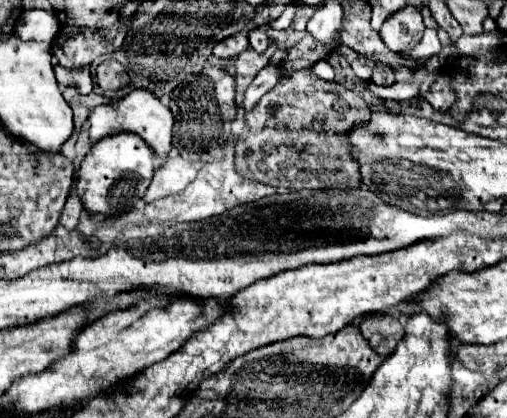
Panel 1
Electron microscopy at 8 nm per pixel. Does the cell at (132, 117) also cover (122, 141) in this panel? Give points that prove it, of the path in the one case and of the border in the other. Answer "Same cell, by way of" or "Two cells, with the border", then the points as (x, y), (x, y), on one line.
Two cells, with the border (101, 138), (106, 138), (111, 134), (122, 131), (134, 132), (141, 138), (144, 138), (145, 142), (148, 142), (149, 146), (158, 154), (159, 164)

